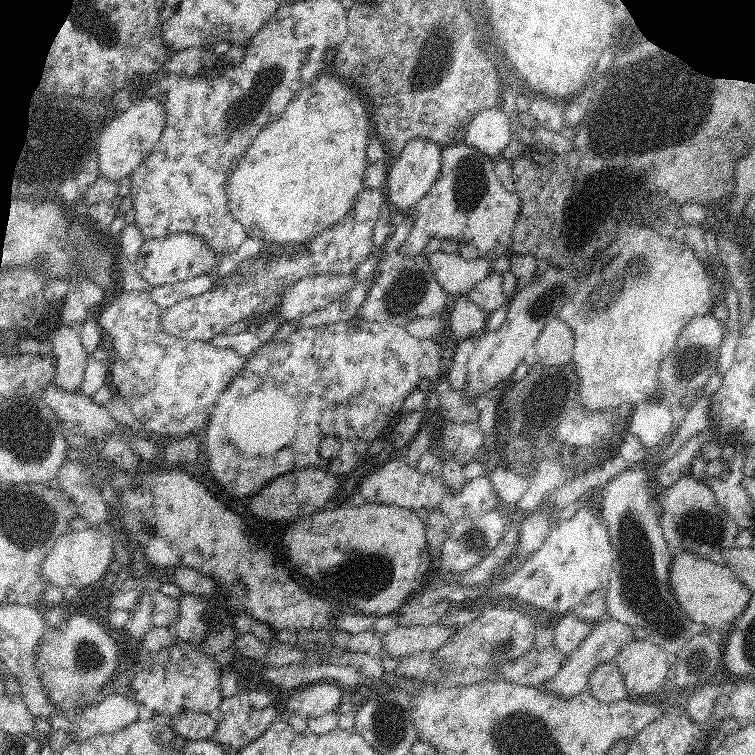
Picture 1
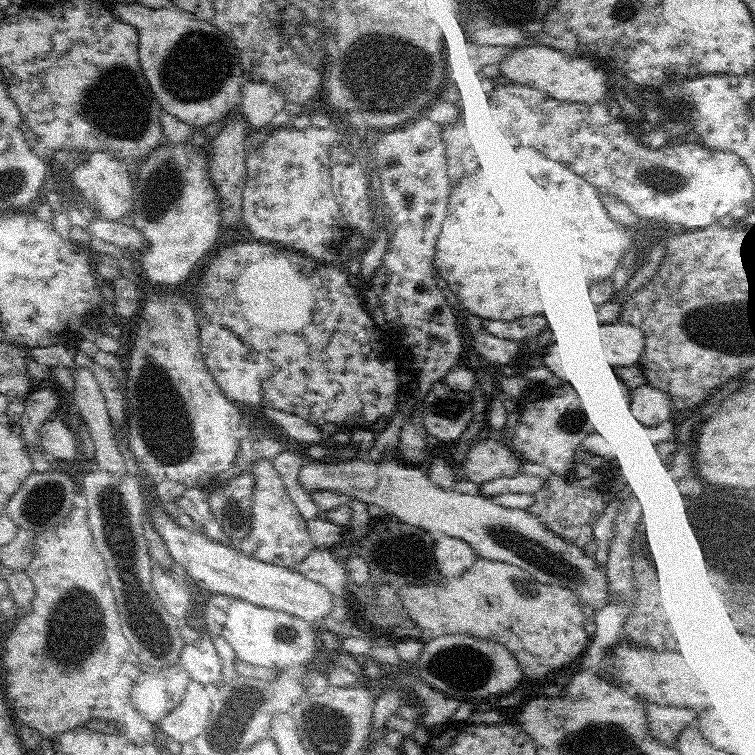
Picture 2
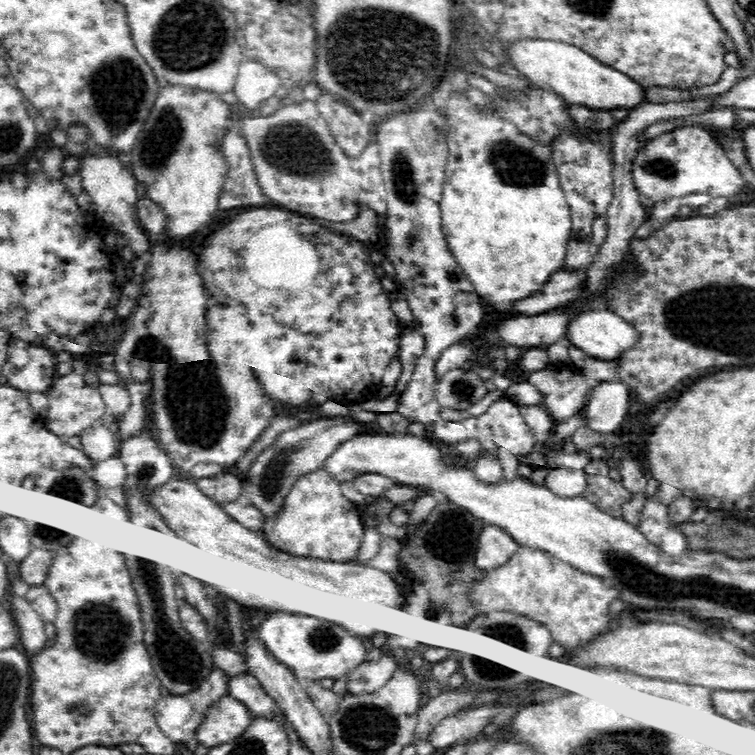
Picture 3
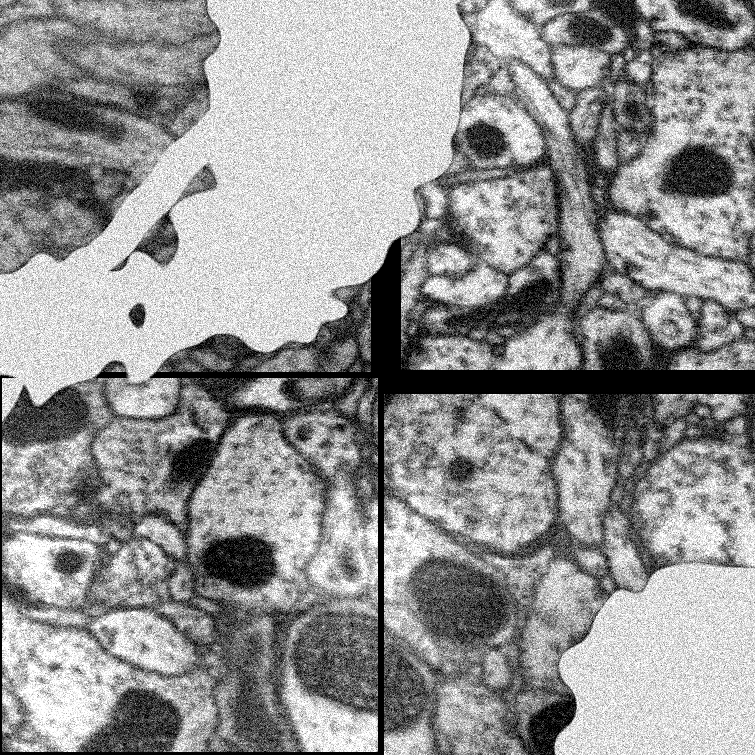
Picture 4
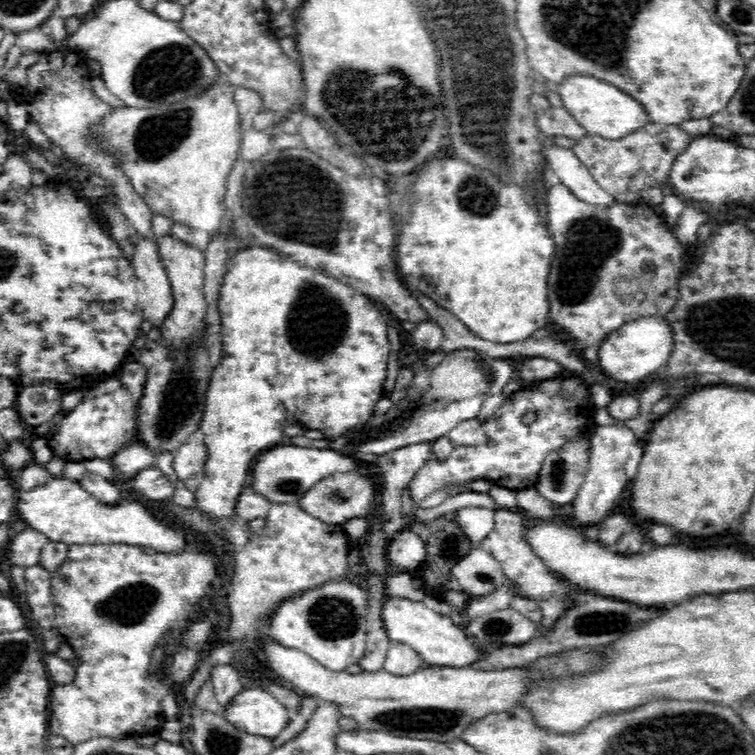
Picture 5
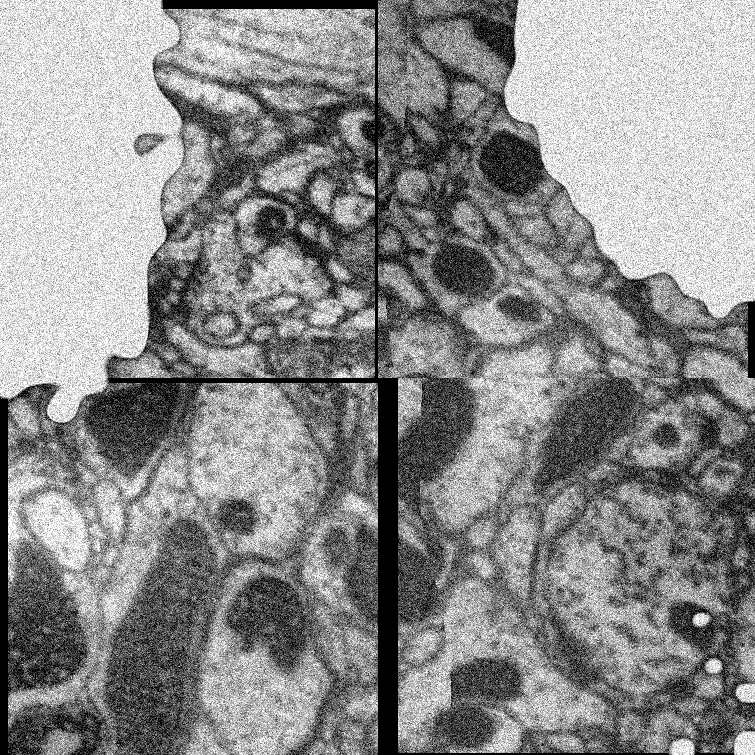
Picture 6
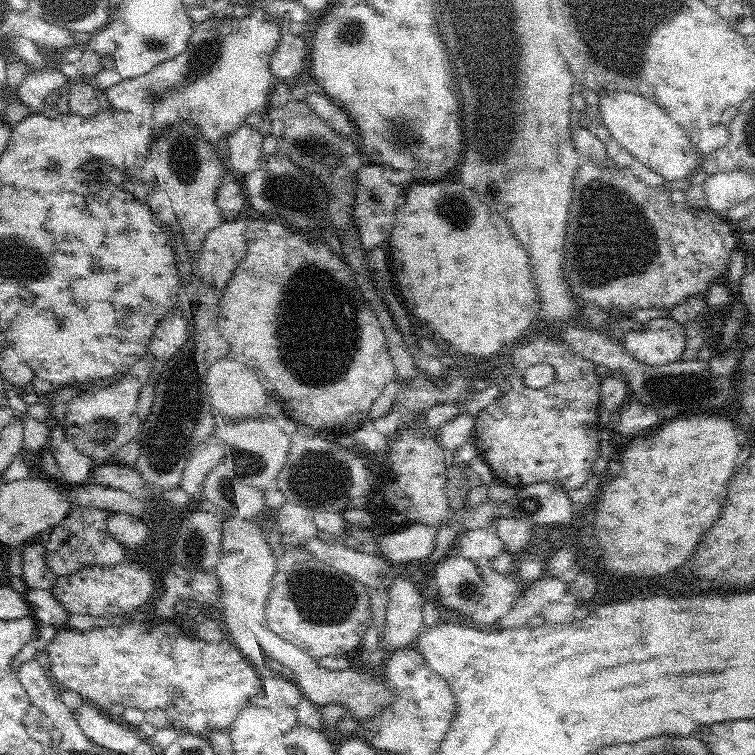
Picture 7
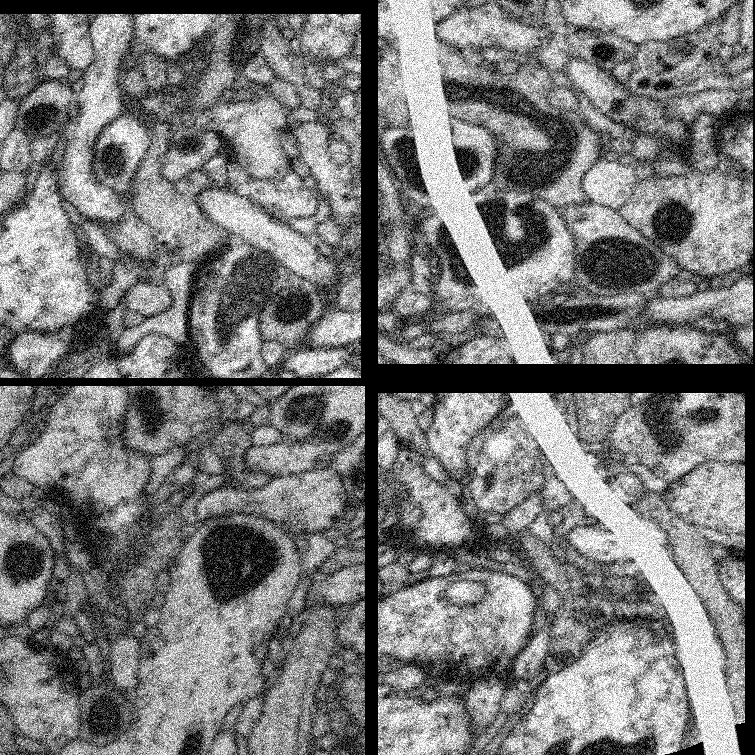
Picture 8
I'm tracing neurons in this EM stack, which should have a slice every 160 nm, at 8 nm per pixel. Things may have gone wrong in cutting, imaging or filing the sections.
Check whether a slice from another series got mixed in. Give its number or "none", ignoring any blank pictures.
8

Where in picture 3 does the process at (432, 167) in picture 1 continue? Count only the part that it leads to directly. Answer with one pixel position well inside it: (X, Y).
(601, 334)

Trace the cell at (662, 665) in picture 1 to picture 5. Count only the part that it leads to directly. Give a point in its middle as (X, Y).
(257, 712)

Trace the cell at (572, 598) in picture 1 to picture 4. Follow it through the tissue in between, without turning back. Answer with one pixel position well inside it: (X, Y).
(493, 130)

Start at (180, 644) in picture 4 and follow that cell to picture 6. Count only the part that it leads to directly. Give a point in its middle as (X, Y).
(53, 517)

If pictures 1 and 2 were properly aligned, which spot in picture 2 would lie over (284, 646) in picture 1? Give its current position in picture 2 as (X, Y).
(85, 378)

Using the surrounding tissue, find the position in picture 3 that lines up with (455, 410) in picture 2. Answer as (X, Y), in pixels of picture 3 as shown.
(466, 375)

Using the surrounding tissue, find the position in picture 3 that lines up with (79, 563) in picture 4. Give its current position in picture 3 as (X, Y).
(669, 168)

